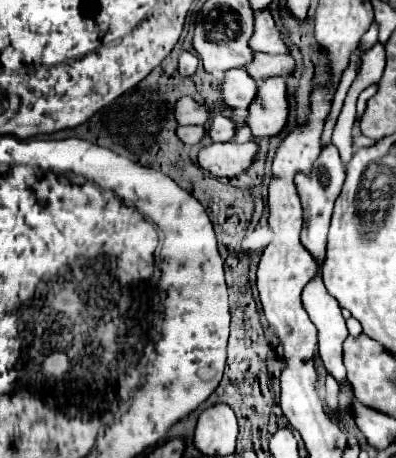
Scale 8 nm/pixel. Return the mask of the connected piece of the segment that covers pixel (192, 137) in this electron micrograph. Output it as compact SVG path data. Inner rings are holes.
M177 126L175 134L183 144L193 146L193 144L201 142L201 138L205 136L205 130L203 130L203 126Z

